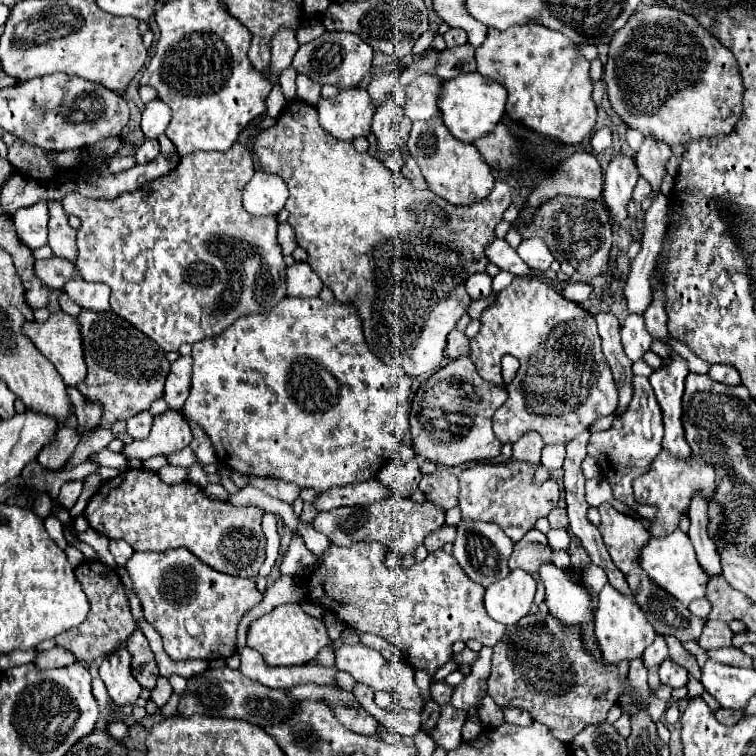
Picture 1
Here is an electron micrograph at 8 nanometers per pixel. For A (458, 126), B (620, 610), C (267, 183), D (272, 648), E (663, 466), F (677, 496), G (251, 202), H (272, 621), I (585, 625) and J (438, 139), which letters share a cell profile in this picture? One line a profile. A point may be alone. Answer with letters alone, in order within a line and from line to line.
A
B
C G
D H
E F
I
J

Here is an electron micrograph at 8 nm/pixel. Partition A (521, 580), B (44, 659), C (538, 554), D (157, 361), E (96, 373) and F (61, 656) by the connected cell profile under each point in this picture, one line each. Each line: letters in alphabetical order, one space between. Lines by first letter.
A
B F
C
D E

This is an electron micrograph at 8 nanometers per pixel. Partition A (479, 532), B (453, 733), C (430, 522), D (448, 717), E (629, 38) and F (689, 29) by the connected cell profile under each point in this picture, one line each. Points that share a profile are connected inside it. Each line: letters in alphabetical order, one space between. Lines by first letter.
A
B D
C
E F

